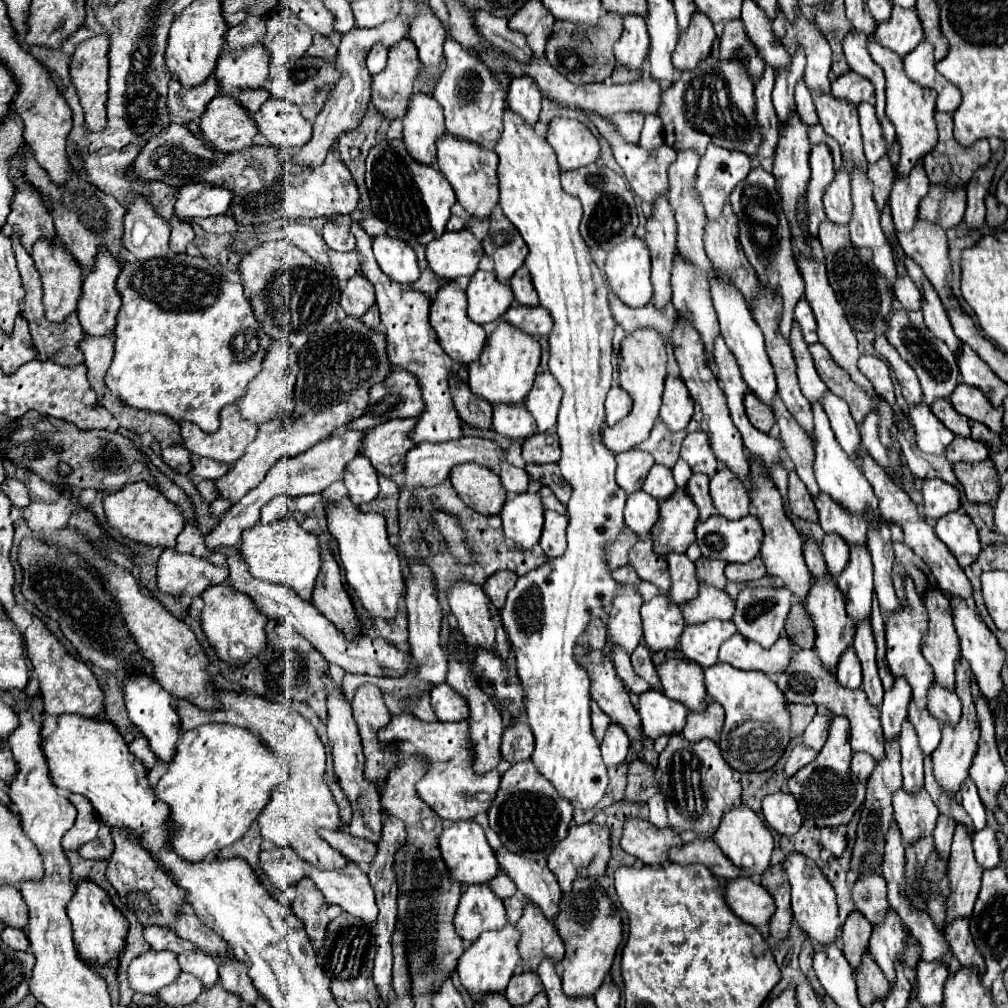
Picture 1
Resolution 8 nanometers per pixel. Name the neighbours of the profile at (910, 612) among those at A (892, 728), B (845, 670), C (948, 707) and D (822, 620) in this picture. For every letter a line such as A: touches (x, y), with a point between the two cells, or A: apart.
A: touches (908, 685)
B: apart
C: touches (927, 694)
D: apart

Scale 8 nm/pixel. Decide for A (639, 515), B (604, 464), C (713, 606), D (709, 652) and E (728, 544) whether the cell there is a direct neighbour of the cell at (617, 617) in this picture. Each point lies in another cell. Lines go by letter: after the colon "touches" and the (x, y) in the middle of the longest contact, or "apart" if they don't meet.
A: apart
B: touches (613, 603)
C: apart
D: apart
E: apart

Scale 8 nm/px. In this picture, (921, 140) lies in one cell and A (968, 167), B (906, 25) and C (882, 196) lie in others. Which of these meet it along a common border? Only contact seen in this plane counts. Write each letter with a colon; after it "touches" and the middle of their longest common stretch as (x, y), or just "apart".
A: touches (937, 137)
B: touches (885, 49)
C: touches (893, 171)

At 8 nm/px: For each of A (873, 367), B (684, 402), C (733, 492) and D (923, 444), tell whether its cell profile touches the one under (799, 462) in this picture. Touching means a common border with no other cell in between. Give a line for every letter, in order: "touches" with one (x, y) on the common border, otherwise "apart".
A: apart
B: apart
C: apart
D: apart

